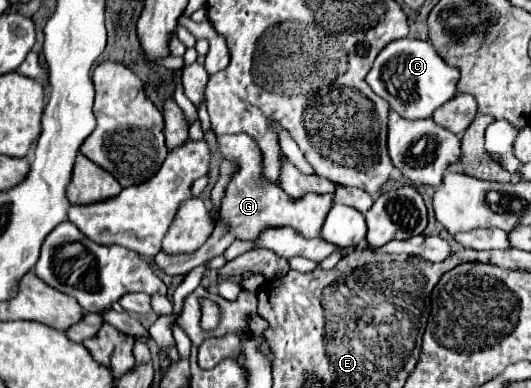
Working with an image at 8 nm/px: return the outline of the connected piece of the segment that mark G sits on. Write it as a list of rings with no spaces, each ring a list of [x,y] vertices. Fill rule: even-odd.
[[[245,132],[235,136],[219,136],[217,142],[223,152],[223,158],[231,158],[239,164],[239,172],[233,176],[231,184],[227,186],[223,206],[221,206],[221,220],[217,222],[211,238],[193,254],[169,256],[165,252],[159,252],[155,256],[155,264],[169,276],[187,274],[201,262],[213,259],[213,256],[222,255],[229,247],[229,234],[241,240],[255,240],[263,228],[293,226],[303,236],[315,238],[319,236],[325,216],[333,206],[335,194],[307,194],[307,196],[301,196],[299,200],[291,200],[291,196],[287,196],[279,186],[271,184],[271,180],[263,176],[263,152],[259,152],[259,146],[255,144],[255,140],[251,140],[251,136],[247,136]]]

